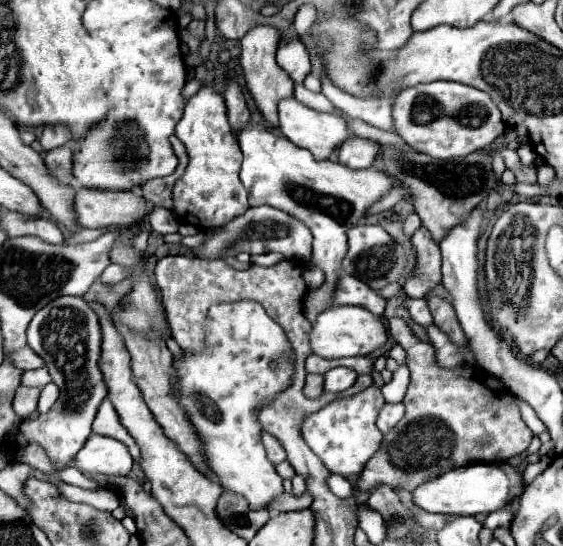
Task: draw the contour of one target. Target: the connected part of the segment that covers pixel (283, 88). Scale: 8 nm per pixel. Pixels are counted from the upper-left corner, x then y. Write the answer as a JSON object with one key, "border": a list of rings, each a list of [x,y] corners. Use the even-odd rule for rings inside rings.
{"border":[[[255,26],[243,36],[241,56],[239,56],[247,88],[253,96],[253,100],[257,102],[257,108],[265,116],[265,120],[271,122],[273,126],[277,126],[277,102],[281,98],[293,96],[293,80],[275,62],[275,52],[277,52],[277,46],[279,46],[279,38],[281,38],[281,30],[277,30],[273,26]]]}

